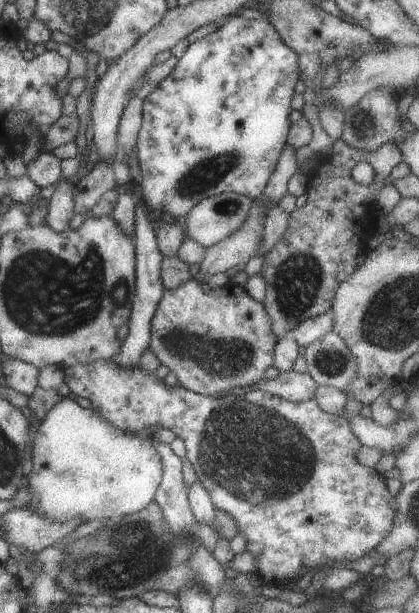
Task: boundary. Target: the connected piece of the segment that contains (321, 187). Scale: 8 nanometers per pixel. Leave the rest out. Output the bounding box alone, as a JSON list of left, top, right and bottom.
[262,137,403,337]

